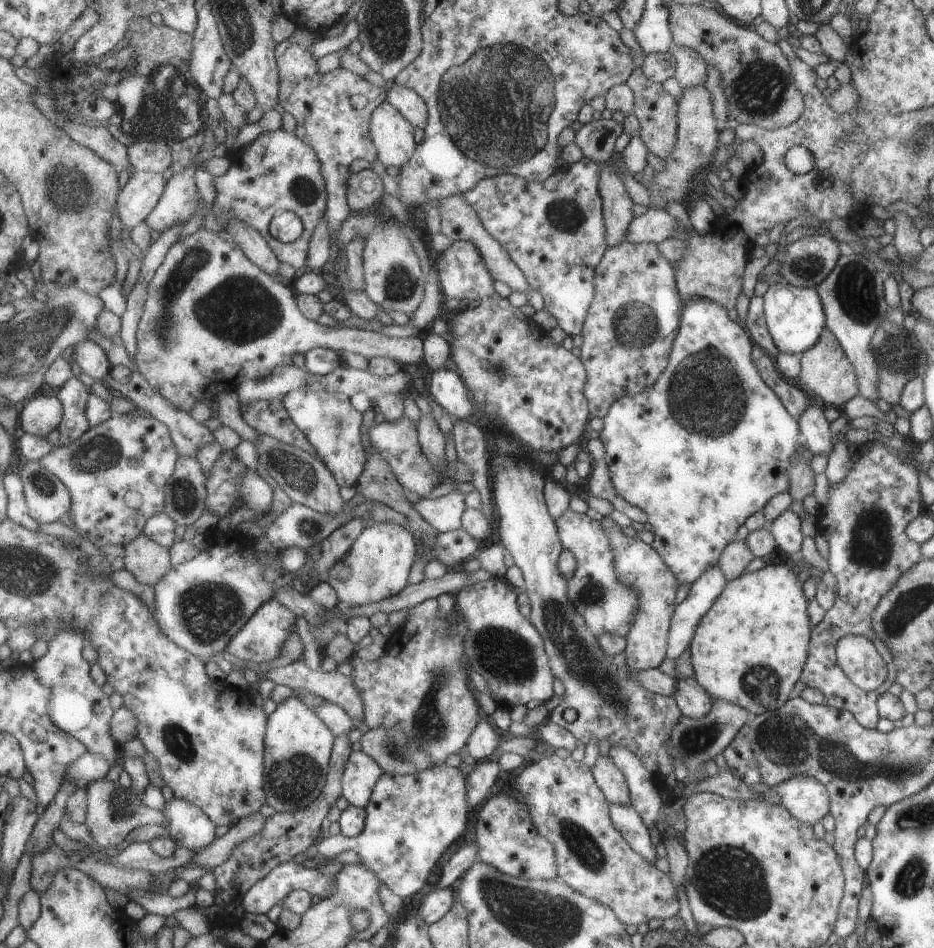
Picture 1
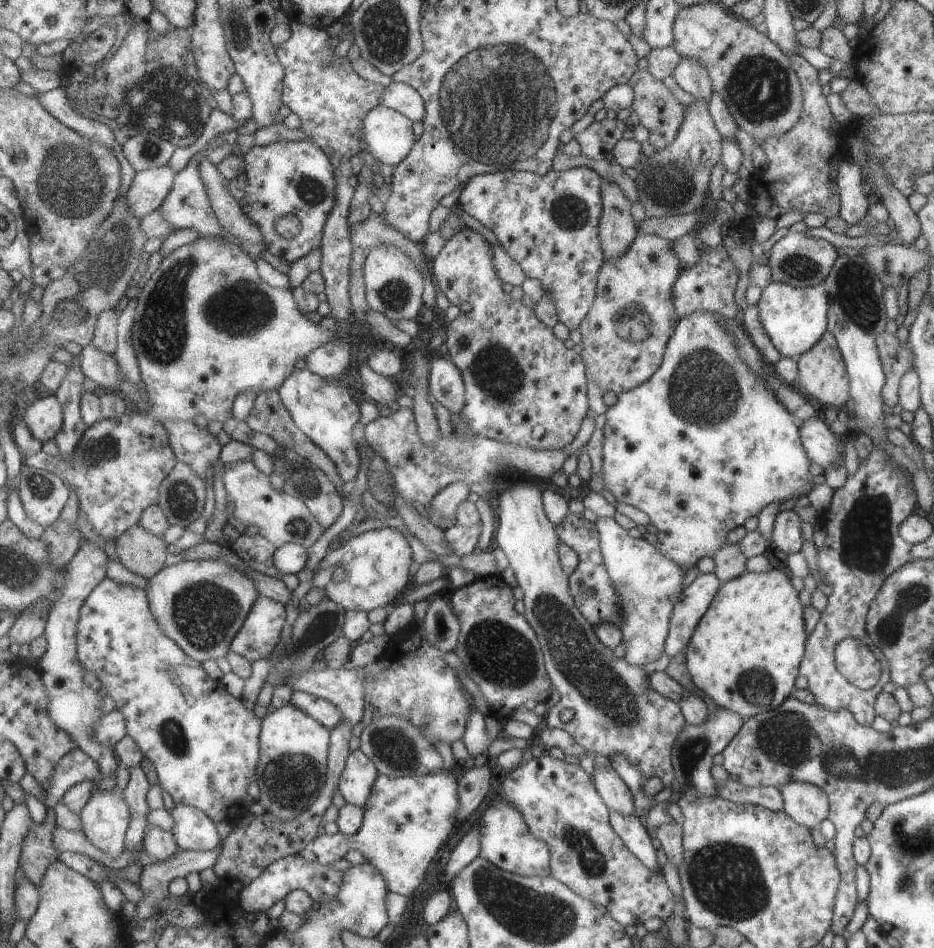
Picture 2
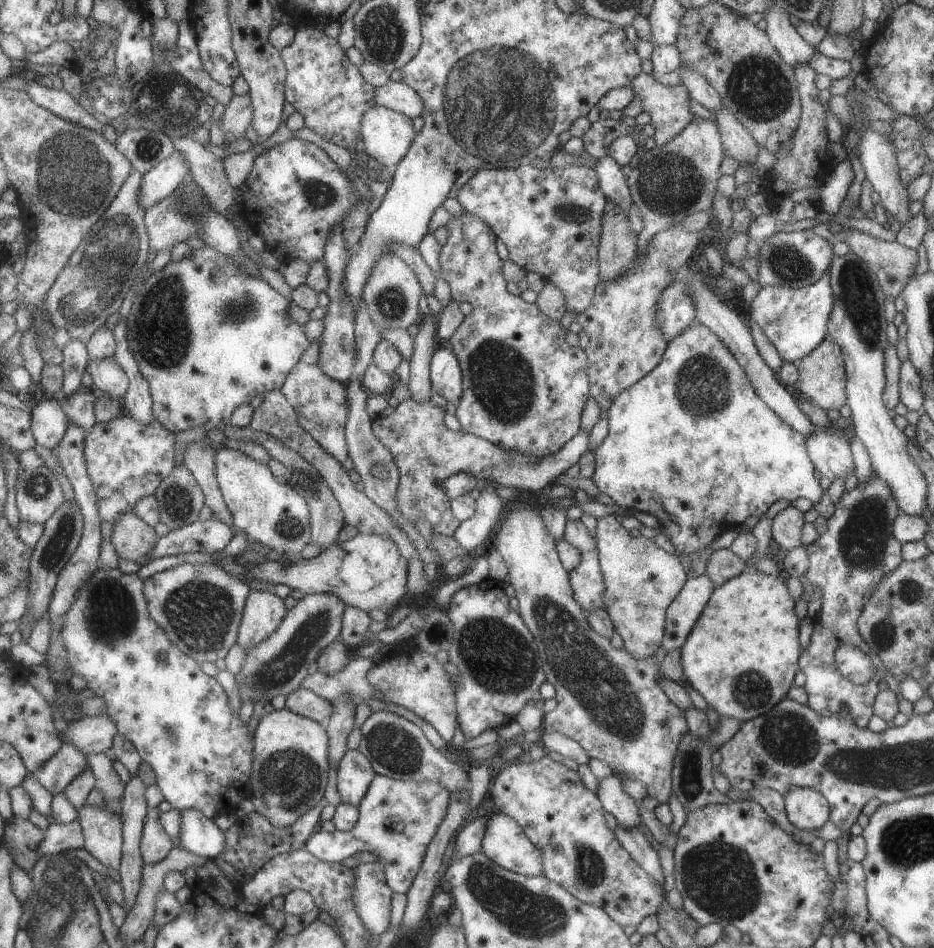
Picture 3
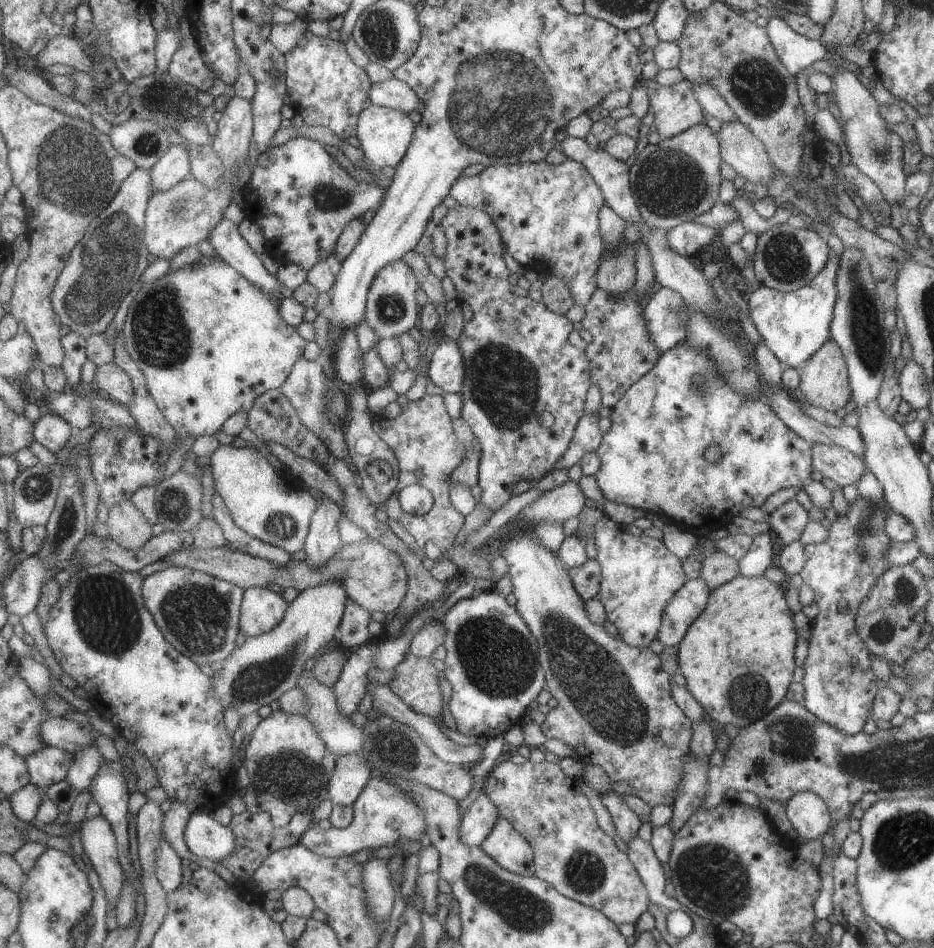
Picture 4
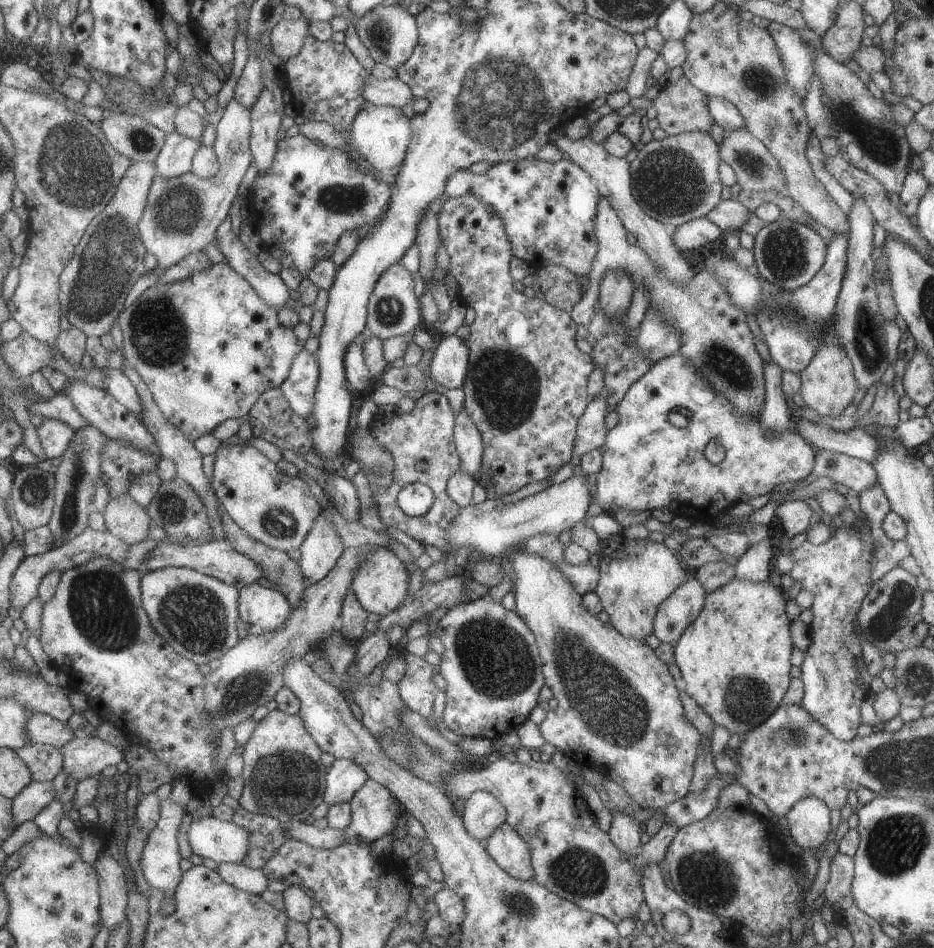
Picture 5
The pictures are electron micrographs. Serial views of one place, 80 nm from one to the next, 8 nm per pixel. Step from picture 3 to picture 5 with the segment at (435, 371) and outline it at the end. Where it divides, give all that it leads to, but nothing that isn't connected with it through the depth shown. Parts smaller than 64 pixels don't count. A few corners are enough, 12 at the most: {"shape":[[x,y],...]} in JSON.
{"shape":[[455,335],[432,352],[430,376],[443,388],[465,380],[469,351]]}

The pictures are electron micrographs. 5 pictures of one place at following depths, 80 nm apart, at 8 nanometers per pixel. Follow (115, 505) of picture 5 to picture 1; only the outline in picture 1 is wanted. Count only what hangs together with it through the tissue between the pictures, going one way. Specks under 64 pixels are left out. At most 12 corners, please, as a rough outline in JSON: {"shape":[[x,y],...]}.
{"shape":[[143,534],[125,548],[125,568],[156,586],[170,548]]}

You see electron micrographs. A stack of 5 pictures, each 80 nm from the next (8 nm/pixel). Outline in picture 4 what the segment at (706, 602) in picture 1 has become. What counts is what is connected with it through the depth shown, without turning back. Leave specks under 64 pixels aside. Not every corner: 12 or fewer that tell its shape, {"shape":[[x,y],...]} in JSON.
{"shape":[[687,579],[663,609],[656,638],[677,645],[705,608],[710,588]]}

